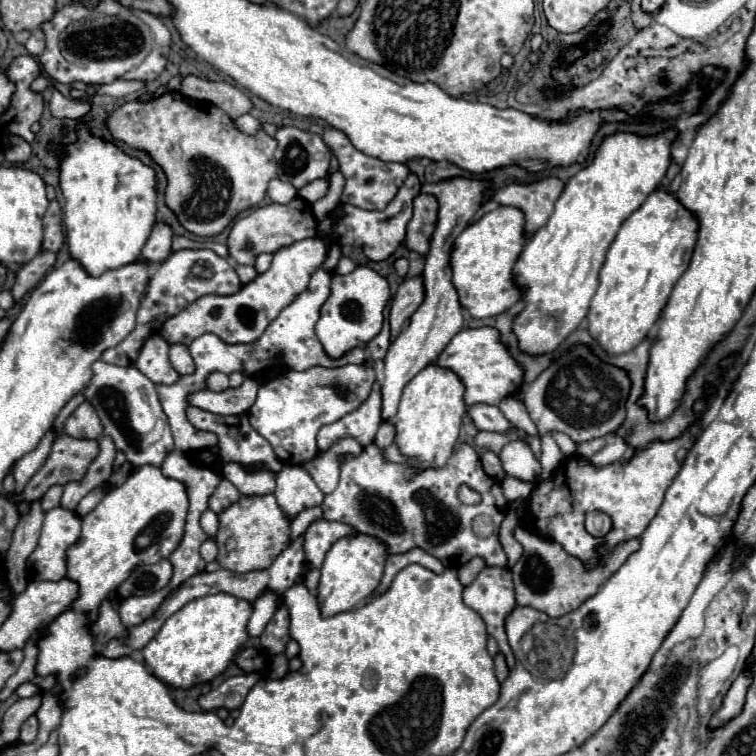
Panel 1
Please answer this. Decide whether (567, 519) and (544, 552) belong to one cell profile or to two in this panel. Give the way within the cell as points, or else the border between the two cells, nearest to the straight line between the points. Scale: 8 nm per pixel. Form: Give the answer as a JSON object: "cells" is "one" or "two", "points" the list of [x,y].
{"cells":"two","points":[[520,524],[535,533],[537,537],[558,543],[571,557],[576,557],[584,565]]}

